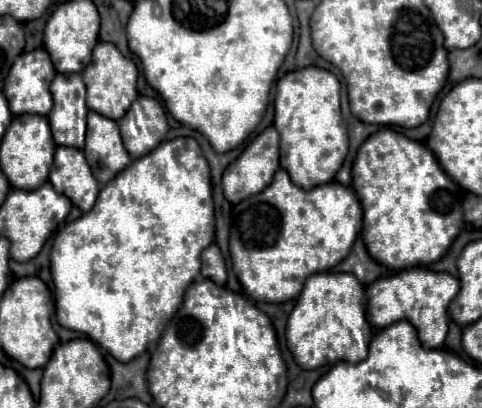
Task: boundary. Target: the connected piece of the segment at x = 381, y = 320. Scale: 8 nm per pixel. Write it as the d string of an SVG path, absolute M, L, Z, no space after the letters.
M421 267L403 269L367 287L367 319L375 327L387 327L401 319L411 321L419 333L421 345L425 349L439 349L447 337L447 307L457 291L459 281L449 273L435 273Z

